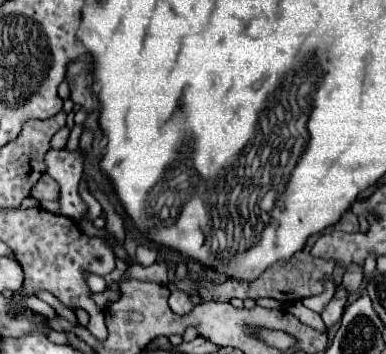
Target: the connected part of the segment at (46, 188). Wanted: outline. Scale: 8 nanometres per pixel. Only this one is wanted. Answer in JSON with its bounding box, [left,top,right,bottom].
[32,175,58,201]

